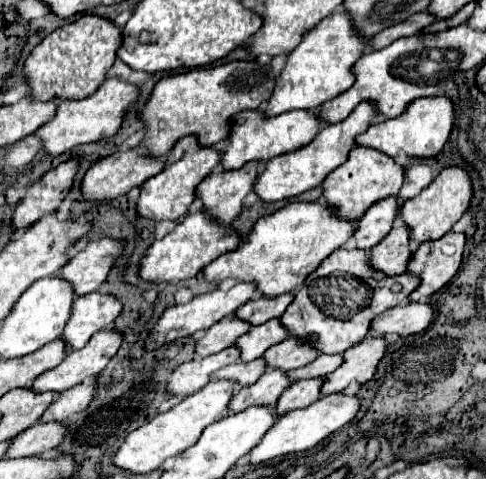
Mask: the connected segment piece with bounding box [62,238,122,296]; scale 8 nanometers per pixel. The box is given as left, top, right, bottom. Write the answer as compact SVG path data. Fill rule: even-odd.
M112 238L92 240L80 254L76 254L62 268L62 280L72 284L76 296L90 294L100 284L104 284L112 262L120 254L122 254L122 242Z

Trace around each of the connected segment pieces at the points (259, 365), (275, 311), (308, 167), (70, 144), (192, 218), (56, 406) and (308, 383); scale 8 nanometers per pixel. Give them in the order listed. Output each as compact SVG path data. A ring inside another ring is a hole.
M258 358L258 360L252 360L248 364L244 364L244 362L230 364L218 372L214 372L212 380L234 380L238 386L244 388L244 386L256 382L262 376L262 372L266 372L266 366L264 366L262 358Z
M284 294L284 296L276 296L276 298L258 298L258 300L250 300L244 306L240 306L234 316L242 318L244 322L250 322L252 326L264 324L272 318L278 318L284 314L286 306L292 302L294 294Z
M362 102L358 108L352 110L352 114L346 120L330 126L322 126L320 134L316 134L310 144L302 146L296 152L276 156L270 162L266 162L264 170L260 170L256 178L254 194L262 202L278 202L278 200L294 198L306 190L312 190L326 178L326 174L330 174L332 170L336 170L340 164L346 162L348 152L354 148L354 138L362 134L370 126L370 120L374 120L376 116L378 116L376 108L370 102Z
M110 78L106 80L94 94L82 98L82 100L60 100L56 104L56 116L38 128L38 132L34 132L34 136L40 138L42 142L42 150L48 156L60 156L68 150L72 150L74 146L80 144L90 144L102 138L110 138L120 130L122 124L122 116L126 112L128 106L132 106L138 98L138 88L130 82L122 82L118 78Z
M196 212L196 214L184 216L182 222L178 222L170 234L166 234L162 240L154 240L148 246L146 254L140 260L138 276L144 282L176 284L180 280L194 278L204 266L208 266L218 256L234 250L238 244L240 244L240 238L228 226L216 224L204 212Z
M84 382L66 392L60 392L58 398L54 398L54 402L42 414L42 420L38 422L64 422L70 414L84 410L94 394L96 394L96 386L92 382Z
M322 378L300 380L300 382L290 384L290 388L286 388L286 392L282 392L282 396L278 398L278 402L274 406L276 416L284 416L292 410L306 408L312 402L316 402L320 398L320 386L322 386Z

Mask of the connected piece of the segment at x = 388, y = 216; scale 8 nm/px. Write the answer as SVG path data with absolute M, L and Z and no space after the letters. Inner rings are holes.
M386 198L370 206L370 210L366 210L366 214L362 214L362 218L358 218L356 222L356 230L352 236L356 240L356 248L360 250L374 248L390 232L396 214L398 214L396 198Z

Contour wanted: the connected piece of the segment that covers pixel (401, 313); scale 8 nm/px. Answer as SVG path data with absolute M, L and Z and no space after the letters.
M408 302L408 304L398 304L378 318L370 322L370 336L388 336L388 334L398 334L398 336L408 336L408 334L418 334L428 328L432 322L432 306L430 304L420 304L420 302Z

